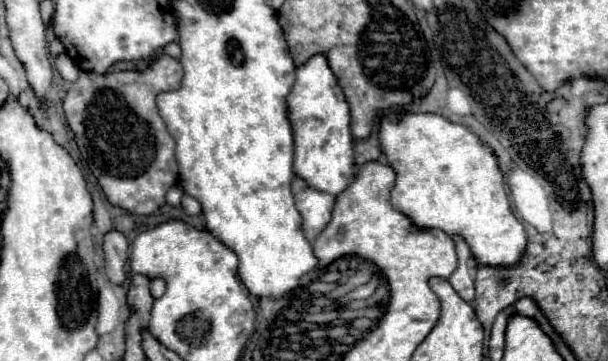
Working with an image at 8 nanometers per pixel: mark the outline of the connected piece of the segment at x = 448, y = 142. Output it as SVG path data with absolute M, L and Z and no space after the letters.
M399 113L387 115L381 121L379 141L387 163L397 173L397 185L391 193L393 207L401 209L415 227L441 229L451 237L463 237L479 267L517 267L521 263L527 247L525 229L511 211L497 155L471 129L451 123L435 113Z

